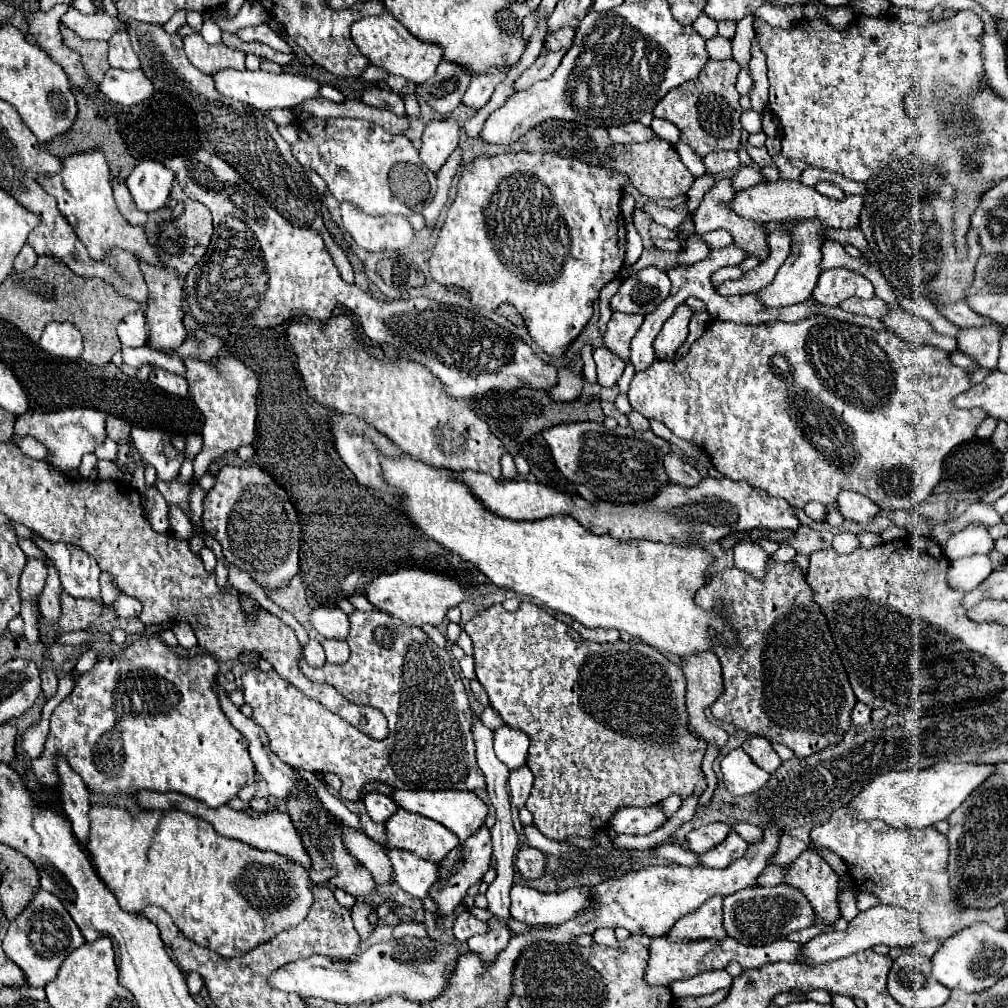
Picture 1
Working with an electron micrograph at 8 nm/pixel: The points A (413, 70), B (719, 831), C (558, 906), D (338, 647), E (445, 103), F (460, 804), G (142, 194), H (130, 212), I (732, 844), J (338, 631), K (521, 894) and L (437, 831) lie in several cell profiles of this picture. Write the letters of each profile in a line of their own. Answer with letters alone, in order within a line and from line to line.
A
B
C K
D
E
F
G
H
I
J
L

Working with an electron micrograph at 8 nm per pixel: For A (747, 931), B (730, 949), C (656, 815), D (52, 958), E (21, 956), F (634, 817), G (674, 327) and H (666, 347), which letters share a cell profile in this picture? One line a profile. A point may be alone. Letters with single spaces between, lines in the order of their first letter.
A
B
C F
D E
G H

